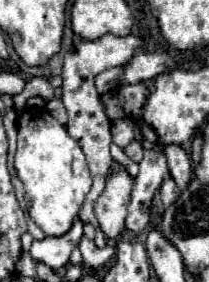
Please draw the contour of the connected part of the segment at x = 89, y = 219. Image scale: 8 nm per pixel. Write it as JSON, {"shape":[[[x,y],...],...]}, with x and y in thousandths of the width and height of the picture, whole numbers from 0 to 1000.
{"shape":[[[665,117],[665,124],[608,124],[608,131],[550,131],[550,124],[493,124],[474,138],[445,145],[388,145],[378,160],[340,167],[330,188],[311,195],[311,223],[301,223],[301,372],[321,387],[321,472],[378,507],[378,521],[397,528],[407,557],[416,557],[416,585],[435,599],[445,621],[445,663],[407,699],[407,720],[378,748],[378,777],[397,791],[435,791],[455,805],[455,869],[464,876],[502,876],[502,833],[474,805],[474,784],[455,770],[455,713],[474,706],[493,663],[502,663],[502,621],[512,621],[512,592],[531,578],[531,543],[522,543],[522,514],[531,514],[531,429],[502,408],[502,379],[483,358],[483,337],[455,316],[455,273],[531,238],[589,230],[608,223],[656,174],[694,167],[694,152],[713,145],[703,117]]]}

